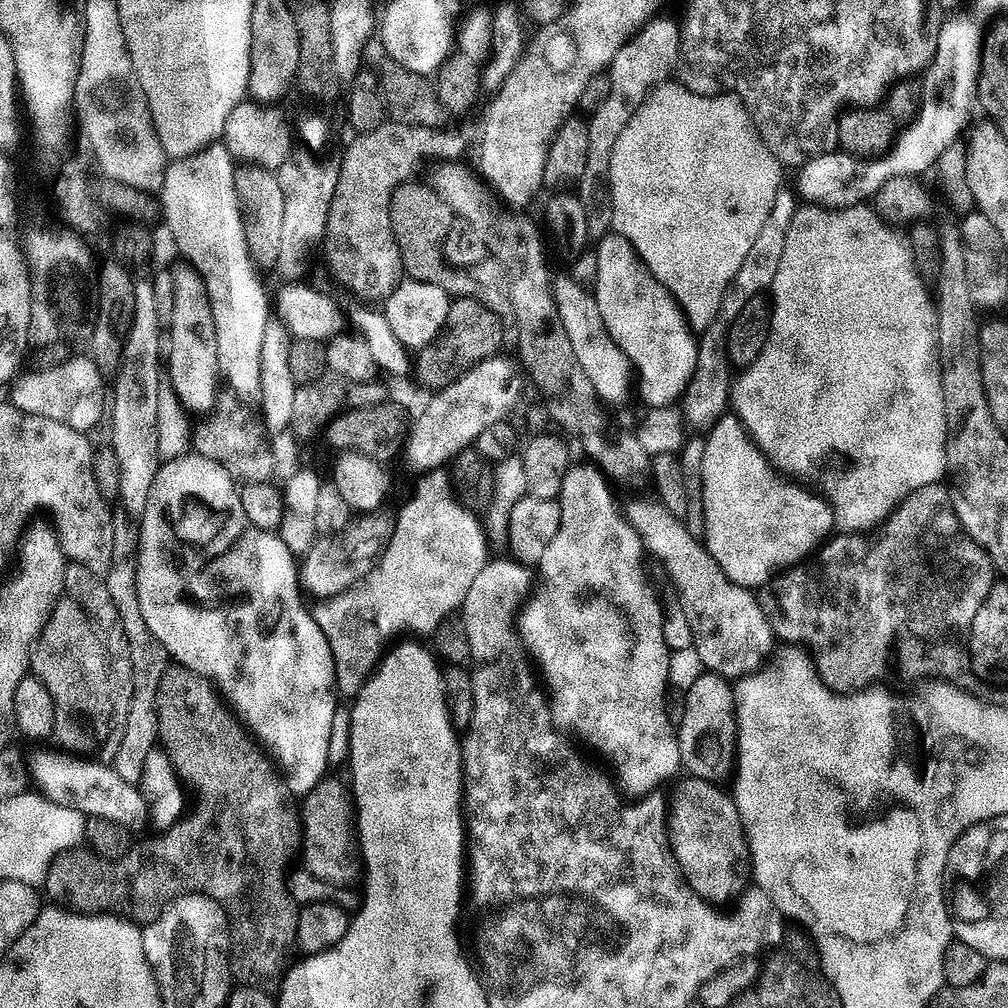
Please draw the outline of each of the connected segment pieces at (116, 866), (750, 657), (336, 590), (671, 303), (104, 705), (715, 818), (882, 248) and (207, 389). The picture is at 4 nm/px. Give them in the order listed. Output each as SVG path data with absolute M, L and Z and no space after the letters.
M181 667L169 671L162 681L159 709L158 740L163 751L168 753L181 777L193 780L200 788L208 788L208 804L216 808L208 824L185 819L169 831L173 831L169 836L156 836L141 844L140 841L133 843L125 856L117 860L102 858L87 846L68 848L54 858L46 874L46 882L42 885L43 891L46 896L48 891L52 899L49 901L73 912L107 914L136 922L158 918L164 907L179 896L206 895L224 907L228 914L232 933L230 955L235 979L240 984L275 993L293 963L292 952L297 951L300 908L293 902L286 883L286 869L293 863L292 855L295 852L297 855L302 844L297 797L284 785L283 775L266 755L265 749L249 735L212 681L205 676Z
M644 502L632 504L626 508L626 514L636 528L636 532L643 541L647 555L657 556L664 563L664 568L668 571L671 587L675 588L680 596L682 610L686 610L686 618L690 618L690 628L692 630L692 647L696 649L698 658L702 658L705 669L709 672L716 672L725 678L744 678L755 673L756 668L772 652L774 637L772 627L762 614L762 608L757 593L751 588L743 588L730 578L714 562L714 558L709 554L703 543L691 532L689 525L681 517L670 514L663 508L663 505L654 504L650 506Z
M364 514L353 519L348 528L333 538L317 539L298 568L301 589L309 597L317 596L315 599L320 602L342 595L345 590L366 578L370 570L374 570L374 566L378 566L382 554L386 554L386 546L391 537L392 524L389 521L384 521L380 514Z
M609 231L607 236L599 237L594 251L598 258L598 274L594 285L594 295L598 302L598 314L606 322L608 337L628 356L635 375L638 377L638 396L647 403L647 407L666 408L675 405L688 389L690 378L696 365L697 337L688 326L684 312L676 305L676 299L662 287L650 274L650 270L640 261L640 255L618 233Z
M65 594L54 606L52 618L32 645L31 675L38 677L46 690L50 690L56 706L54 740L64 747L61 749L72 754L96 748L108 736L108 719L112 716L112 672L108 669L108 652L103 642L84 605Z
M689 775L676 788L676 794L670 802L668 841L672 847L674 858L678 862L684 880L707 904L724 906L744 895L752 880L752 854L748 839L742 826L742 818L738 814L738 806L732 801L727 791L720 789L719 783L703 780Z
M808 202L803 206L797 207L796 212L792 215L790 231L786 234L786 250L782 250L782 263L778 265L778 274L774 274L772 286L770 289L770 307L772 309L772 321L770 322L770 334L766 338L766 346L762 350L762 354L758 354L755 362L746 369L743 369L733 379L732 390L730 393L730 408L735 415L739 416L742 423L748 426L748 431L752 433L760 449L768 455L768 459L780 469L781 472L789 477L795 478L797 481L803 482L805 485L811 486L813 489L819 490L825 497L830 498L830 503L835 511L836 519L841 529L847 530L852 534L860 534L863 528L869 530L875 529L884 523L884 519L890 515L899 504L904 501L908 495L914 490L918 490L922 486L930 486L945 479L948 467L946 466L946 402L942 402L942 378L940 377L940 363L938 362L938 354L936 353L936 305L934 303L933 293L926 285L925 277L914 266L914 258L912 251L908 245L905 233L897 230L887 220L883 220L876 213L875 207L869 206L867 203L855 204L849 208L830 208L827 209L816 202Z
M180 262L177 268L171 269L174 278L174 302L170 319L172 319L172 344L176 348L188 347L188 364L167 365L166 376L170 381L170 387L176 392L177 397L189 413L208 412L216 404L216 387L222 384L222 373L218 362L218 340L215 338L214 315L211 313L210 298L207 296L207 288L202 276L187 262Z

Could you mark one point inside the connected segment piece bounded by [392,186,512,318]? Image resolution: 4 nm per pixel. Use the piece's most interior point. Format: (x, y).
(420, 240)

